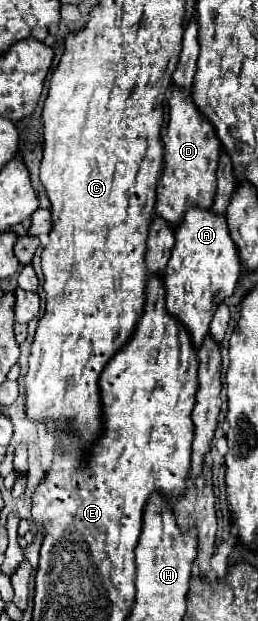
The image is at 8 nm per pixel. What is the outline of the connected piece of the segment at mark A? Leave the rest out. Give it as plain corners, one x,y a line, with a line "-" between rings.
199,207
187,209
183,223
179,223
175,231
175,247
163,279
167,289
167,309
187,325
195,347
201,347
217,305
233,293
239,275
239,253
235,253
235,241
231,241
231,235
227,233
225,215

